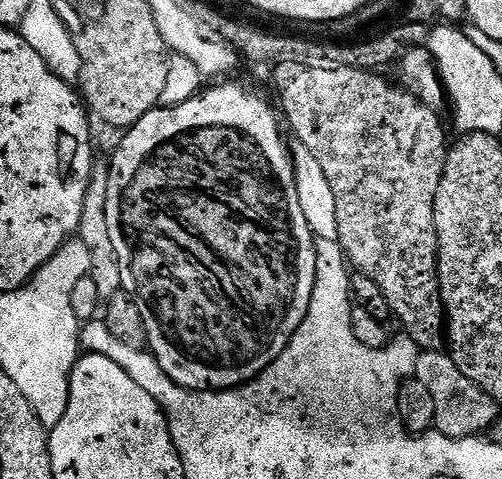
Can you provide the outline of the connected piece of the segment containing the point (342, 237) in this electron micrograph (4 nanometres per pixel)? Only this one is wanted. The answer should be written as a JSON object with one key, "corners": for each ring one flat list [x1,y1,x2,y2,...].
{"corners":[[279,62,273,67,274,86,278,89,278,98,282,101,280,114,285,125,294,129,293,137,320,160,320,168,324,168,324,176,328,176,328,184,332,184,332,193,336,196,336,224,338,225,338,242,342,251,346,253,347,263,357,273,368,276,384,292,384,300,388,300,390,313,395,319,402,321,401,329,413,342,418,345,419,351,442,350,444,346,444,331,446,329,446,316,442,309,442,293,438,283,438,237,434,223,434,201,436,192,440,188,440,180,444,176,448,141,446,130,442,127,439,111,433,110,428,104,421,102,418,97,411,94,405,85,389,82,381,78,381,73,361,66,305,66,291,62]]}

